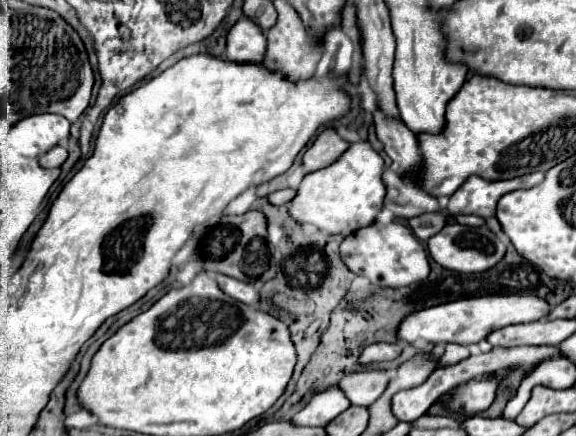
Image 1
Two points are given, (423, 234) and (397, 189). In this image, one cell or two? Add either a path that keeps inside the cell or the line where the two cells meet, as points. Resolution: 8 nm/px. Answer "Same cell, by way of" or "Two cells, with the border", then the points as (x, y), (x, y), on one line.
Two cells, with the border (406, 221), (408, 219), (420, 216), (421, 214), (435, 213), (444, 210)

